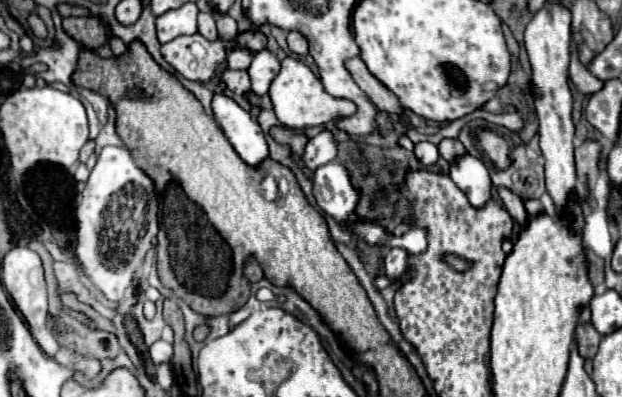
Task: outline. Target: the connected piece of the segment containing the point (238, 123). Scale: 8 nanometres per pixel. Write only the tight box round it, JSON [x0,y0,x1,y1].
[213,94,267,166]

